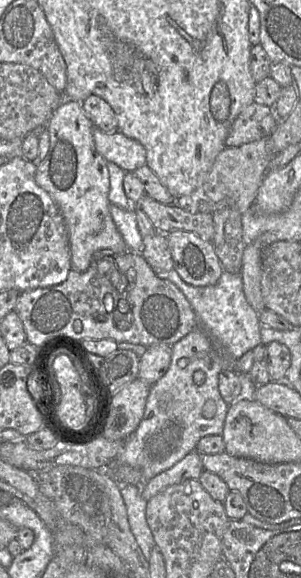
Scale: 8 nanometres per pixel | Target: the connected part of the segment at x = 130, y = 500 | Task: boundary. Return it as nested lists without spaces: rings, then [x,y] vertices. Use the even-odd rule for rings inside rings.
[[[120,485],[120,493],[127,510],[128,523],[144,557],[148,560],[155,546],[146,519],[147,501],[142,497],[141,486]]]

